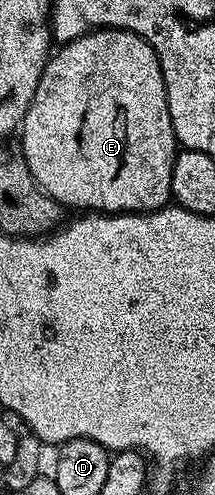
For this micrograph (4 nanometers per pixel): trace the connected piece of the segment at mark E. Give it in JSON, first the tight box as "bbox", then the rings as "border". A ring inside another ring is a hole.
{"bbox":[19,28,179,214],"border":[[[94,28],[88,34],[58,45],[55,53],[45,63],[43,76],[39,76],[39,88],[35,88],[35,96],[27,108],[25,119],[21,121],[20,134],[19,154],[27,164],[29,175],[36,180],[39,190],[60,202],[62,207],[82,206],[82,211],[102,214],[145,214],[148,210],[161,210],[164,206],[170,205],[173,196],[171,172],[179,153],[179,143],[171,124],[171,112],[167,108],[163,72],[151,44],[147,44],[140,36],[132,34],[129,30]]]}

